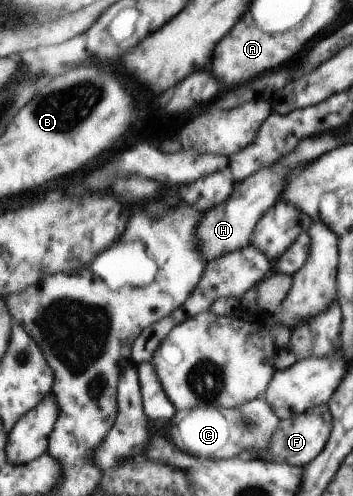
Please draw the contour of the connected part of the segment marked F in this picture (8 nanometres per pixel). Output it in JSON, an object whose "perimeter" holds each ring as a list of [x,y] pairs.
{"perimeter":[[[327,404],[314,406],[305,412],[296,413],[289,419],[282,419],[279,422],[273,438],[271,438],[271,446],[269,452],[271,454],[263,454],[259,456],[265,462],[287,463],[291,466],[305,466],[313,461],[315,457],[326,446],[331,432],[331,415]]]}

